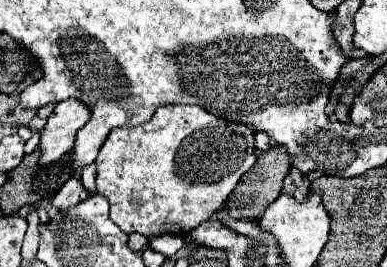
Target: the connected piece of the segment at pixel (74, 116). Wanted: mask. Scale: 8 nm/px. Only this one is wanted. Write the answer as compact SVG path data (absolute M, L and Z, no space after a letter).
M61 101L55 105L55 111L49 115L45 129L41 131L39 141L39 163L49 165L61 159L73 147L73 137L79 127L83 127L89 119L89 109L77 101Z

